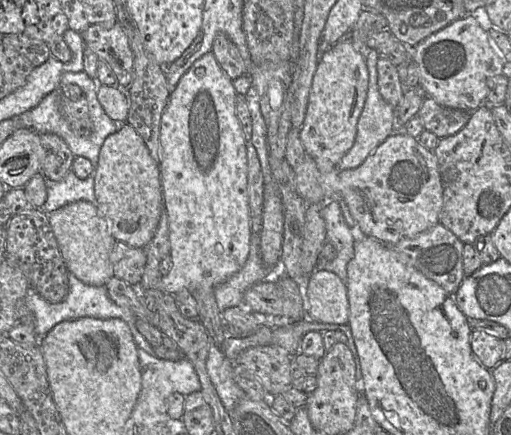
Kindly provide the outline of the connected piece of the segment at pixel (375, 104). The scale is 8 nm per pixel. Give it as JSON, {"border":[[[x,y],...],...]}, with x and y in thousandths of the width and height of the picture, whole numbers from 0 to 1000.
{"border":[[[718,110],[710,124],[714,131],[722,189],[718,221],[699,280],[699,301],[693,329],[679,352],[663,370],[661,391],[695,389],[703,384],[724,359],[734,343],[771,303],[771,246],[759,239],[746,221],[738,191],[738,138],[742,133],[736,113]]]}

